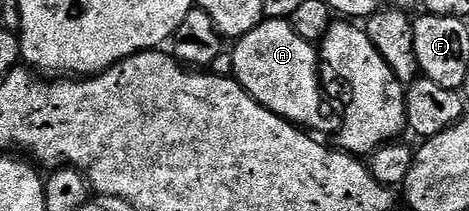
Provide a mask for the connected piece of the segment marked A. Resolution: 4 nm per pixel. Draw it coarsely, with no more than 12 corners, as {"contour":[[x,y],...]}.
{"contour":[[289,19],[237,37],[232,76],[303,129],[326,120],[319,49]]}

